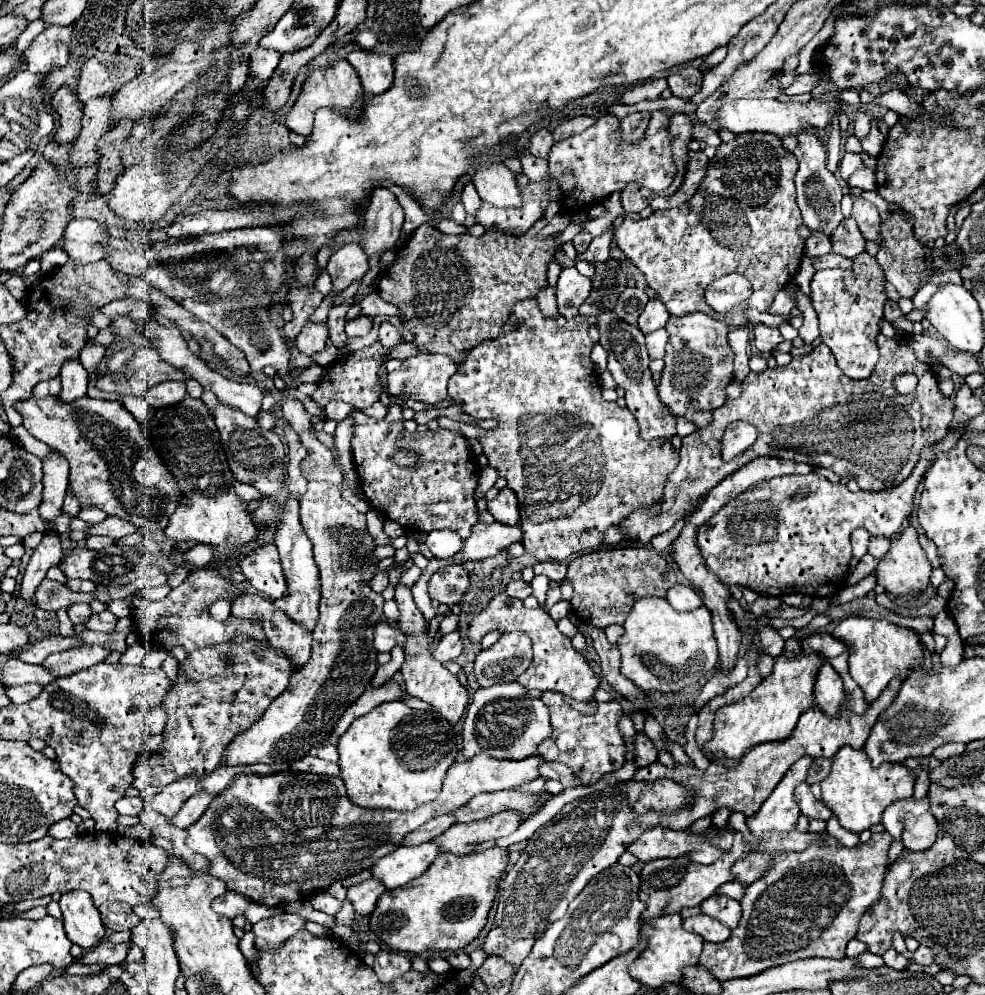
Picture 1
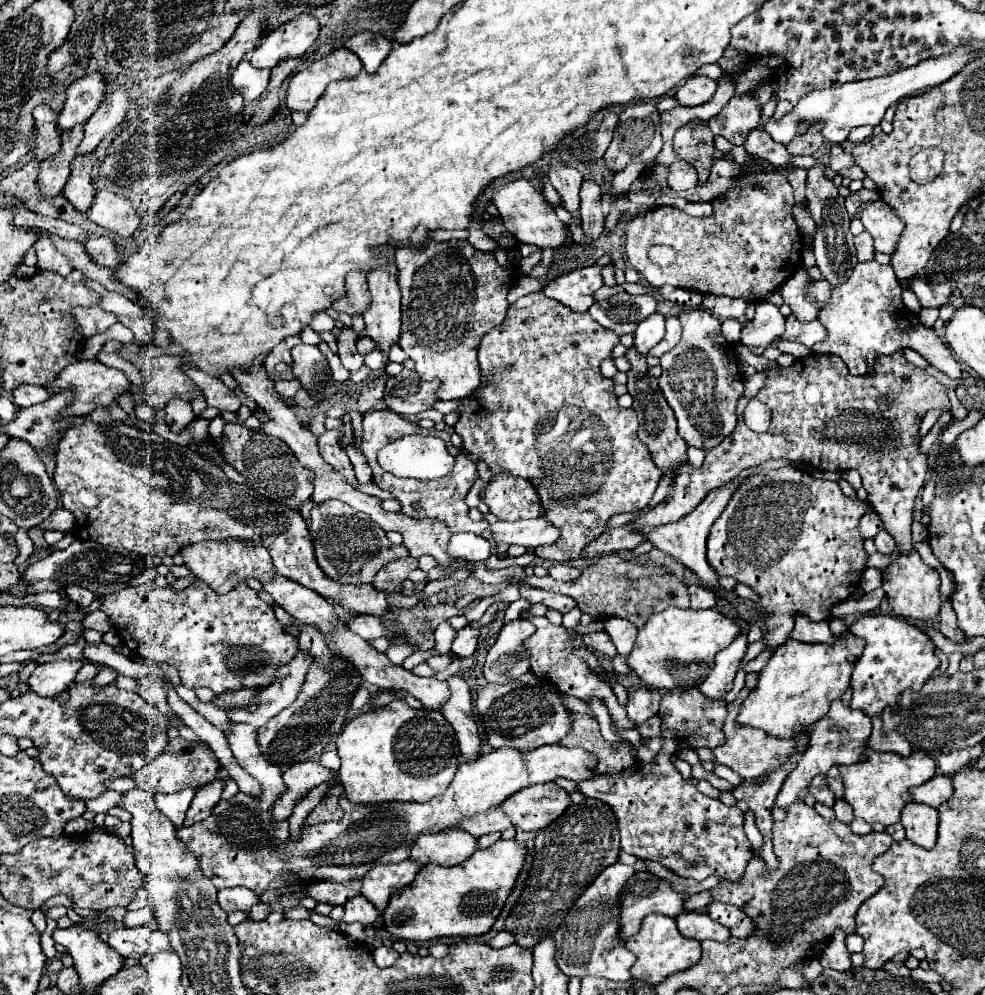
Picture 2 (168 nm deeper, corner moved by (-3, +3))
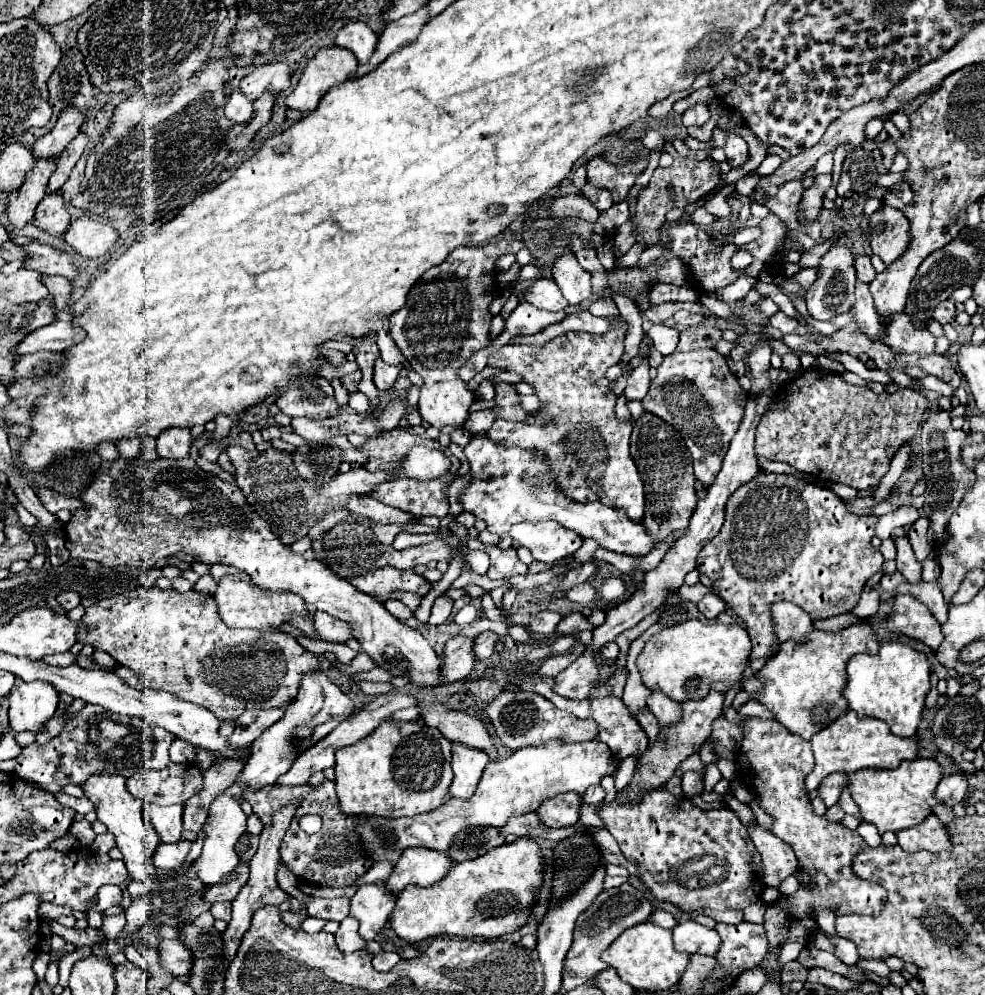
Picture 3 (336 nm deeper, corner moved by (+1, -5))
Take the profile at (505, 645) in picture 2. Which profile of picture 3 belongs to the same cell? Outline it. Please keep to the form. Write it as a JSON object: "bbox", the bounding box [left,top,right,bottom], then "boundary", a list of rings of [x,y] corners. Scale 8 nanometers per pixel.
{"bbox":[527,611,563,635],"boundary":[[[541,611],[541,613],[537,613],[537,617],[531,619],[531,623],[527,625],[527,631],[541,633],[541,635],[551,635],[551,633],[555,633],[555,627],[561,621],[561,617],[563,617],[561,613]]]}

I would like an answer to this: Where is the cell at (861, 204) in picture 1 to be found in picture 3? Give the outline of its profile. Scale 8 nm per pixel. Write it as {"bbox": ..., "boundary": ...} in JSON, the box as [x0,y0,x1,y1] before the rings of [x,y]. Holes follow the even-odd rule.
{"bbox":[869,205,909,265],"boundary":[[[883,205],[883,209],[877,209],[869,217],[869,243],[877,257],[883,259],[885,265],[893,263],[907,247],[909,239],[909,221],[903,215],[903,211]],[[877,227],[883,227],[881,233],[877,233]]]}

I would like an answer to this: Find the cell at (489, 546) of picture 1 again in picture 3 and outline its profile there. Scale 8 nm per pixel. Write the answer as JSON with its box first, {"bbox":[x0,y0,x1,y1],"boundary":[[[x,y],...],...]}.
{"bbox":[509,523,583,563],"boundary":[[[519,523],[509,531],[513,543],[527,547],[535,561],[555,563],[575,553],[583,537],[559,523]]]}

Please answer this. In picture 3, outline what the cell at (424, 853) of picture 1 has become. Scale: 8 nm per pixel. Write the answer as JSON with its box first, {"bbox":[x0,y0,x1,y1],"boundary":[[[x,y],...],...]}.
{"bbox":[351,885,395,941],"boundary":[[[363,885],[351,897],[351,915],[359,921],[359,935],[365,941],[375,939],[375,935],[387,923],[395,907],[395,895],[381,885]]]}

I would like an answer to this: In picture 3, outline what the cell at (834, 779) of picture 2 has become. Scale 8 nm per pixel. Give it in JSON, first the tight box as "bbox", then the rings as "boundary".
{"bbox":[839,787,859,817],"boundary":[[[843,787],[843,791],[841,791],[839,807],[841,807],[845,813],[849,813],[849,815],[857,815],[857,817],[859,817],[859,809],[857,809],[855,801],[851,799],[851,793],[849,793],[849,789],[847,789],[847,787]]]}

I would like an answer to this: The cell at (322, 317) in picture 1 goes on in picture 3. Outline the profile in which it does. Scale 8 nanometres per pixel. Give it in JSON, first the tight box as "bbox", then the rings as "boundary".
{"bbox":[348,391,370,415],"boundary":[[[360,391],[352,393],[349,392],[348,395],[348,404],[355,412],[363,415],[370,412],[369,400],[363,393],[361,393]]]}

